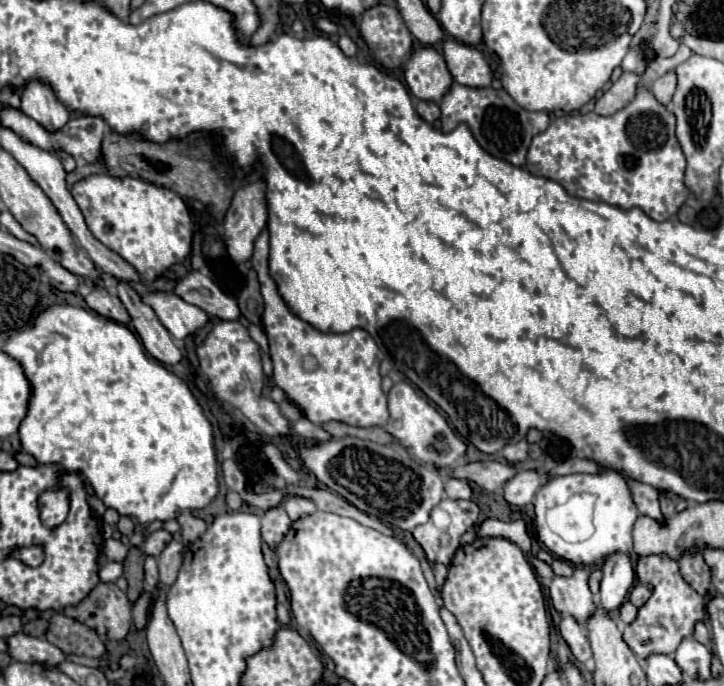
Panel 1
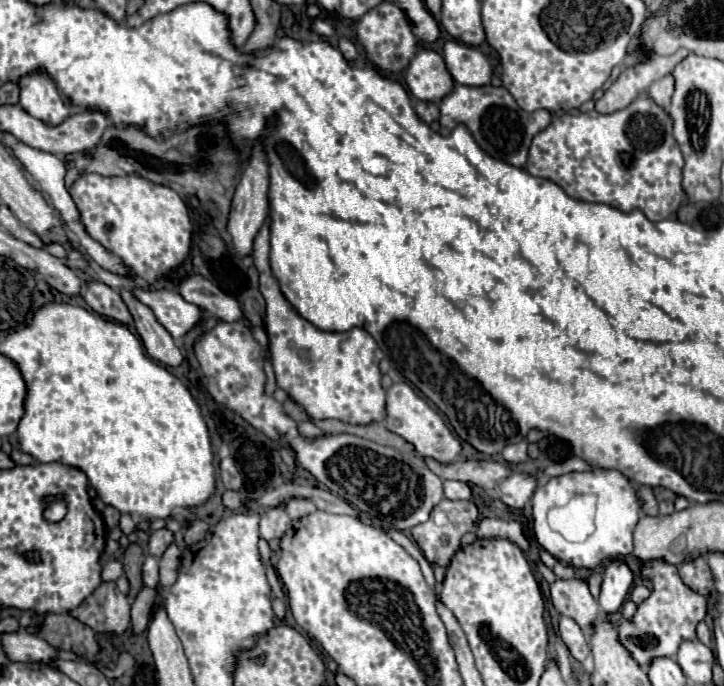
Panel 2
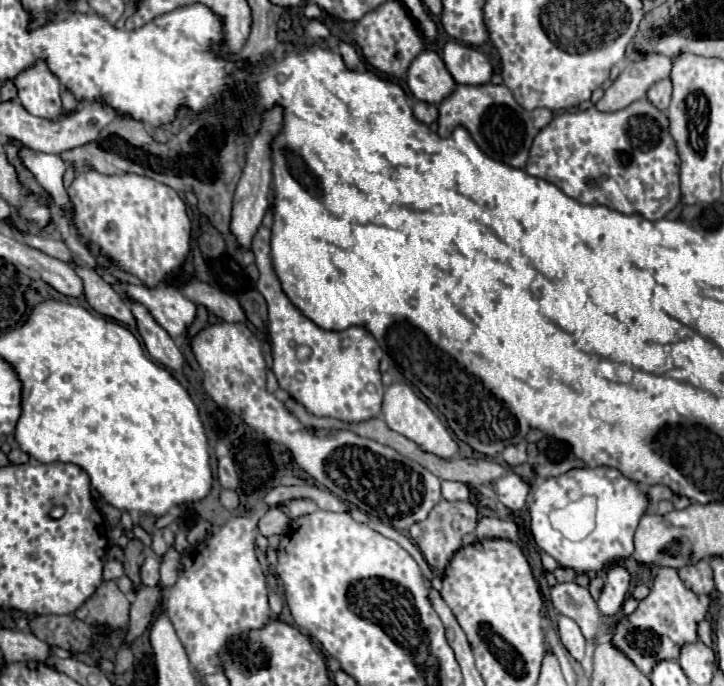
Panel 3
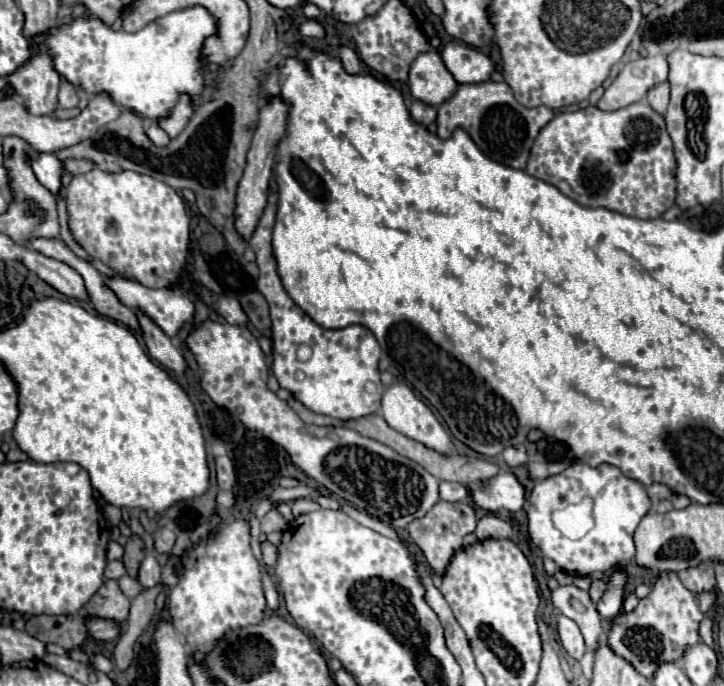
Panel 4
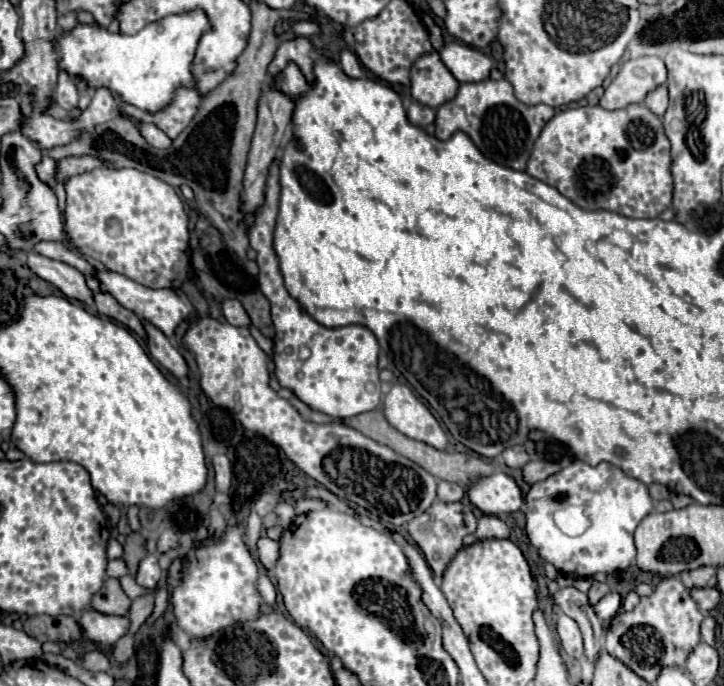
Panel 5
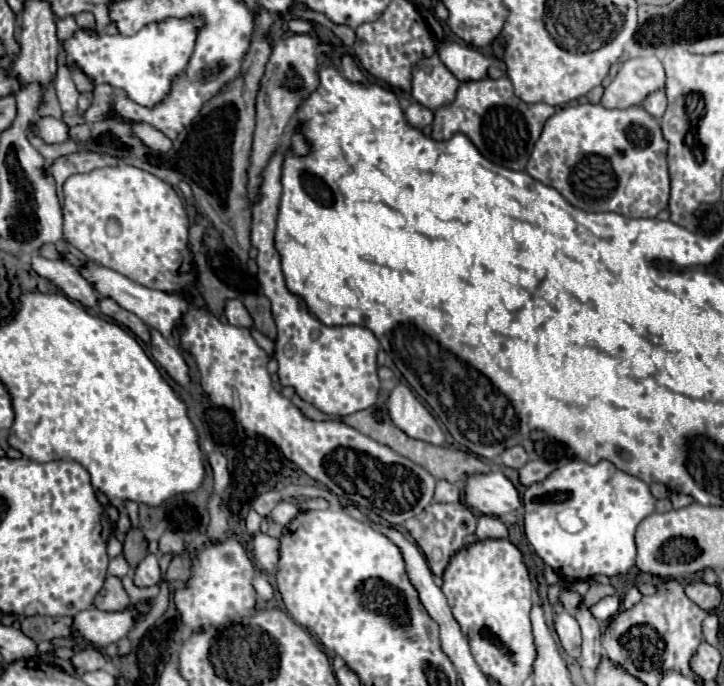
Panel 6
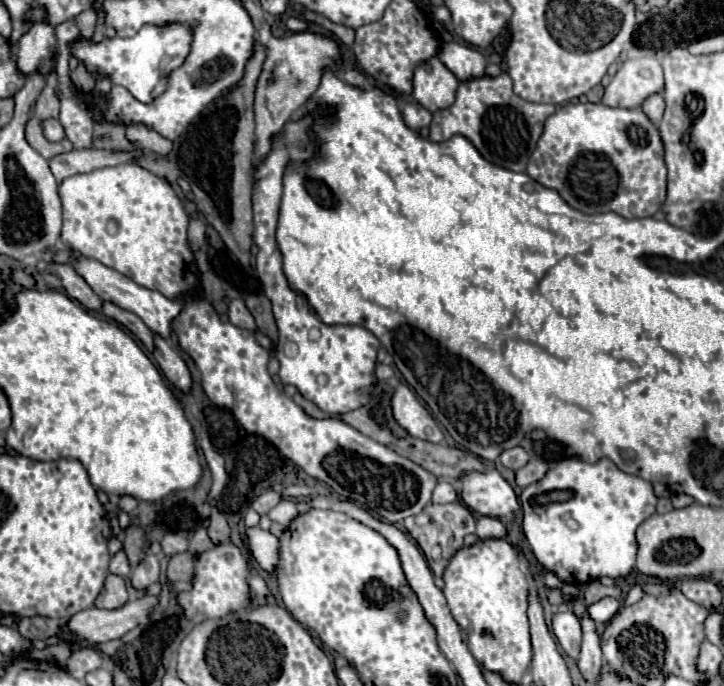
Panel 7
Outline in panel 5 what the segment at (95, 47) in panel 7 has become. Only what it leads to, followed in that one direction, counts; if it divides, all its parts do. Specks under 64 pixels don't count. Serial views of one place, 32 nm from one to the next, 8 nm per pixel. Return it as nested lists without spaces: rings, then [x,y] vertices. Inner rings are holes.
[[[204,10],[170,14],[148,24],[136,36],[122,32],[112,34],[98,22],[76,22],[72,30],[54,38],[54,48],[58,50],[58,68],[72,80],[82,78],[90,90],[108,88],[114,92],[118,102],[156,114],[172,104],[178,88],[196,88],[196,76],[192,74],[194,54],[202,34],[210,28]]]

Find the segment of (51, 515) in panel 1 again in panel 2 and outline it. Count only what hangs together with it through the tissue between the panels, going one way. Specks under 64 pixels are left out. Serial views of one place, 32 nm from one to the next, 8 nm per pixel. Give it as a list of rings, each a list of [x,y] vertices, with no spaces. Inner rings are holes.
[[[48,496],[46,498],[46,508],[44,508],[44,518],[48,522],[60,522],[68,512],[68,506],[64,504],[62,496]]]

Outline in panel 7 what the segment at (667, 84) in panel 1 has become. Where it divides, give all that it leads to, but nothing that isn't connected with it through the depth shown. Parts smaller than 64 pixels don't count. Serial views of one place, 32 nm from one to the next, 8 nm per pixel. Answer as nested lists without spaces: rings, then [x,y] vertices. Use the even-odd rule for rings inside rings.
[[[652,94],[652,96],[648,96],[648,100],[644,100],[644,104],[642,104],[642,110],[648,114],[648,118],[652,120],[652,122],[660,122],[660,118],[662,118],[662,114],[664,114],[664,108],[666,108],[666,104],[664,104],[664,98],[662,98],[662,94]]]

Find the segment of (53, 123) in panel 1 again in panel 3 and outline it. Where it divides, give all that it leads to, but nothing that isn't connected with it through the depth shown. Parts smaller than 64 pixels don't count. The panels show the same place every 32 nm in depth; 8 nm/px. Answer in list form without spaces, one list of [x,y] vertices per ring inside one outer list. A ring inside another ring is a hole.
[[[38,62],[20,76],[16,76],[14,84],[18,86],[20,104],[32,116],[46,120],[60,120],[72,112],[62,106],[60,84],[44,62]]]

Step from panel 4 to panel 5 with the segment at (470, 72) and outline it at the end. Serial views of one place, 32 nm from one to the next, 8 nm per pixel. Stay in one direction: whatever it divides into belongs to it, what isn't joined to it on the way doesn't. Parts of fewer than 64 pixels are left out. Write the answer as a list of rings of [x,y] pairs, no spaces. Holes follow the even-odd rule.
[[[450,42],[440,50],[440,58],[444,60],[446,68],[456,76],[458,82],[482,82],[488,80],[492,70],[492,60],[472,50],[470,46],[462,46],[458,42]]]

